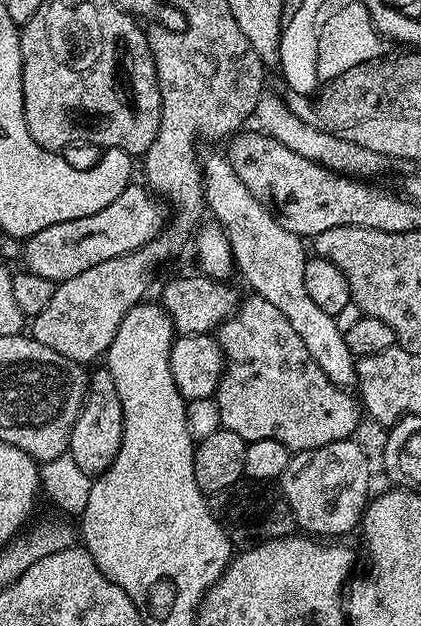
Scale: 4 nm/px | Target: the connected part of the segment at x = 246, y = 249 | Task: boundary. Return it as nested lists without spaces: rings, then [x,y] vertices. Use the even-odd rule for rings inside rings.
[[[226,154],[203,155],[203,198],[208,212],[215,214],[214,222],[222,227],[225,237],[231,246],[231,255],[235,258],[234,270],[243,274],[250,290],[261,296],[269,305],[277,305],[278,311],[285,316],[285,321],[293,325],[297,337],[301,337],[305,349],[309,349],[309,357],[317,361],[321,373],[329,377],[336,385],[344,389],[356,386],[356,356],[351,354],[349,345],[345,345],[344,328],[339,327],[340,320],[336,316],[324,313],[309,298],[305,289],[305,265],[309,251],[303,248],[304,240],[300,236],[289,233],[280,225],[264,203],[257,201],[249,189],[241,182],[241,177],[233,173]]]

